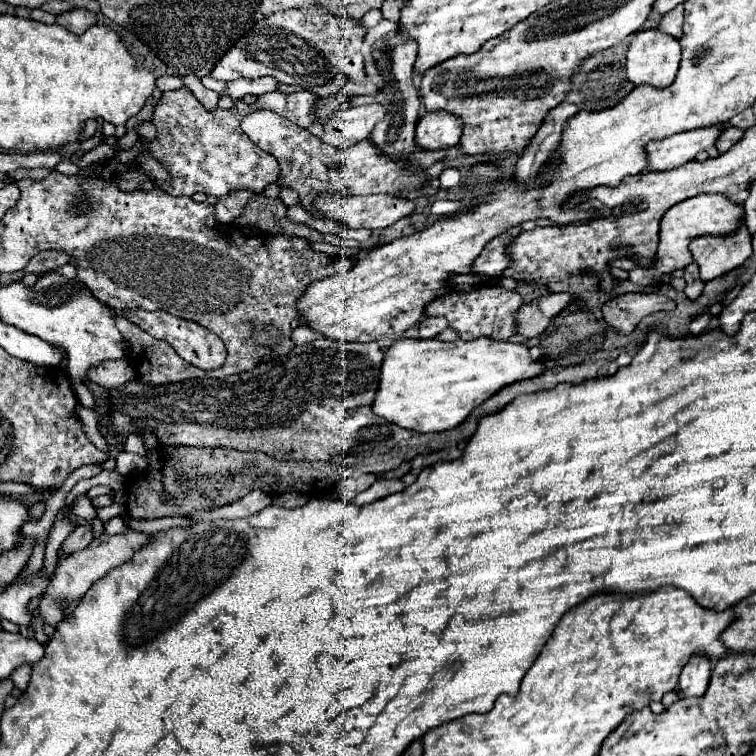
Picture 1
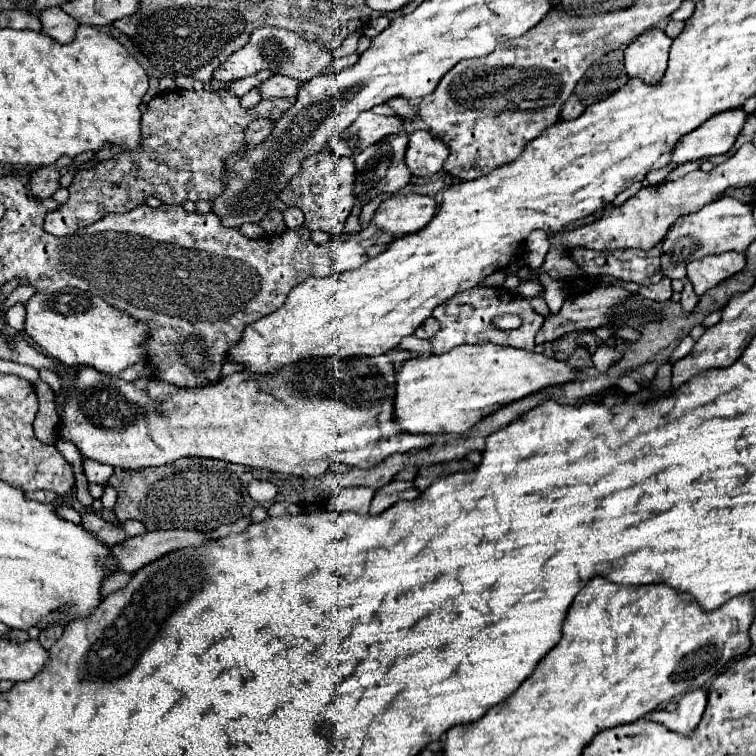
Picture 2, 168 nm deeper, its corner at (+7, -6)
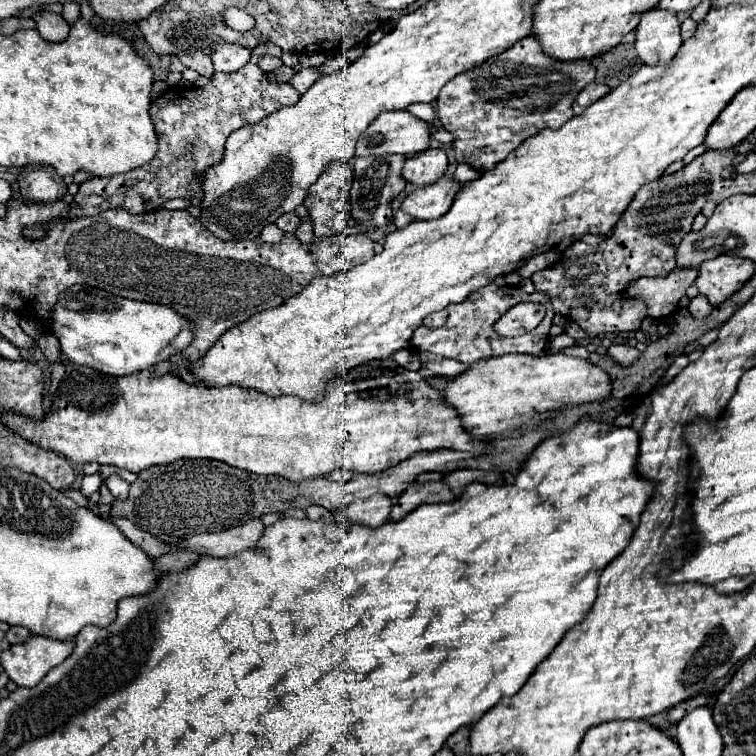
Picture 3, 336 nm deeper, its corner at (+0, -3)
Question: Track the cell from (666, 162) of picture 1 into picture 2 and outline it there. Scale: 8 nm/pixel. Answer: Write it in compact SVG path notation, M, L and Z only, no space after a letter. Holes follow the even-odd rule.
M732 109L732 113L712 117L712 121L706 121L700 125L700 129L694 129L676 143L676 149L672 149L672 161L668 165L678 167L688 161L728 153L744 121L746 113L742 109Z

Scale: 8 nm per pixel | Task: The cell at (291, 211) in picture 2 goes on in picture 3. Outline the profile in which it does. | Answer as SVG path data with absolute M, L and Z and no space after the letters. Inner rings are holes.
M305 220L305 222L301 222L301 226L297 228L295 236L299 238L299 242L303 242L303 244L311 244L311 242L315 240L315 236L313 236L313 226L311 226L311 220Z

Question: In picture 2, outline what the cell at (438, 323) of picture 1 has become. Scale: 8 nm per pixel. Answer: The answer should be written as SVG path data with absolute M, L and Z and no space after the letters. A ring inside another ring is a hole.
M428 317L428 321L424 321L424 325L420 325L420 329L414 331L414 335L420 339L430 339L438 329L440 329L438 321L434 317Z

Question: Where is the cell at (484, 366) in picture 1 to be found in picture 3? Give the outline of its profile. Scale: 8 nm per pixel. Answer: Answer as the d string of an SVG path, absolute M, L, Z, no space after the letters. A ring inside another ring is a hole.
M507 354L469 366L463 374L447 382L443 396L461 414L465 430L473 438L491 438L507 430L517 430L537 414L563 410L587 402L603 402L611 394L611 378L589 360L559 354L529 356Z

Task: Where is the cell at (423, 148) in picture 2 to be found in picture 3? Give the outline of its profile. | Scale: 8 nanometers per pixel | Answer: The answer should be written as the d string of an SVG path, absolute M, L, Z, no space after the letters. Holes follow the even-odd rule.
M429 148L419 156L407 158L401 176L417 186L427 186L437 182L447 170L447 154L443 148Z

